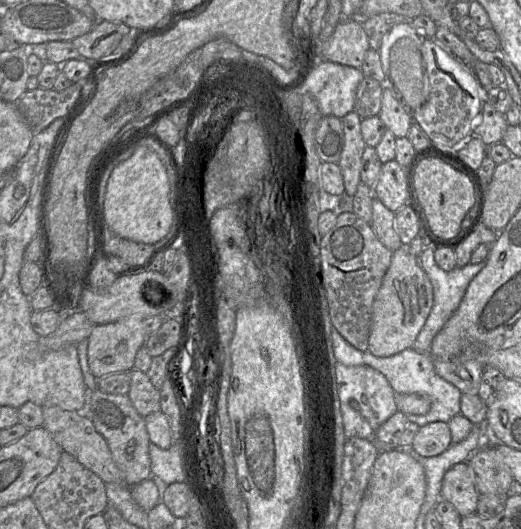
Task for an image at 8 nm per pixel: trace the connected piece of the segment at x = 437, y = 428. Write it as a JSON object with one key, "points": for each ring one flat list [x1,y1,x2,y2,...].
{"points":[[436,421,419,427,412,442,412,449,420,456,434,457,445,452,451,445,449,424]]}

